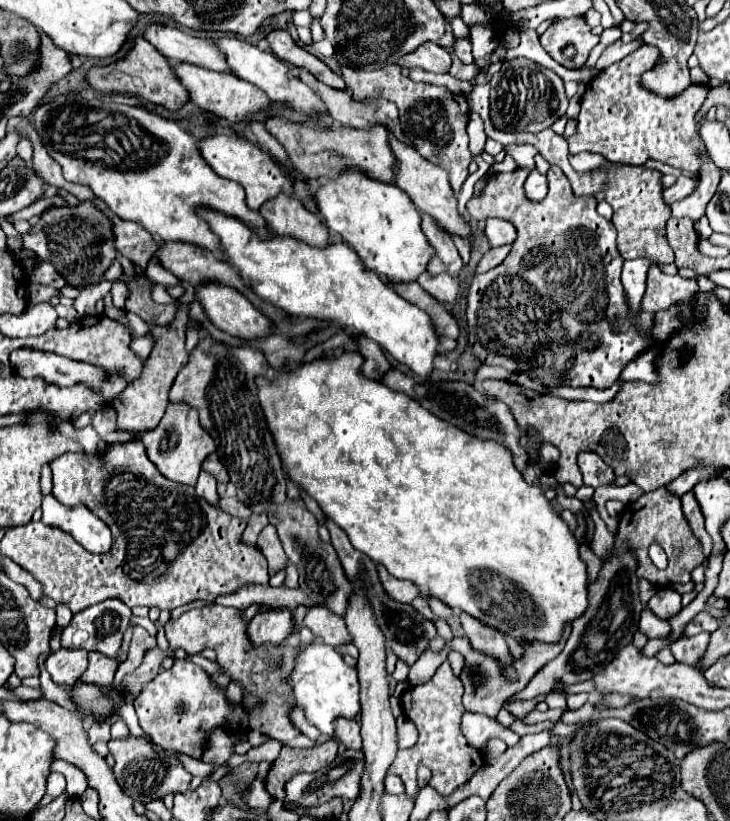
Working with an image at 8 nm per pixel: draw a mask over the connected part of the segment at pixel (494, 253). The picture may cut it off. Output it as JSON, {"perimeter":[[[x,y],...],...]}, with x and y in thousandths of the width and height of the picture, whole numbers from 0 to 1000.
{"perimeter":[[[690,297],[690,300],[674,302],[671,307],[666,307],[666,309],[663,309],[663,314],[660,314],[660,317],[658,317],[658,322],[655,322],[655,331],[660,334],[660,331],[668,331],[668,329],[679,326],[682,322],[688,322],[688,317],[696,312],[699,302],[701,302],[701,297]]]}

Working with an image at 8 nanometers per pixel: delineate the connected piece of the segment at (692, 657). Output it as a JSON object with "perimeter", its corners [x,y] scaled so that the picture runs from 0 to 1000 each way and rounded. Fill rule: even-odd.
{"perimeter":[[[962,770],[956,775],[951,775],[951,777],[937,775],[937,777],[926,780],[926,782],[921,782],[918,792],[921,792],[926,806],[937,806],[937,809],[945,809],[951,814],[962,814],[959,804],[962,804],[962,799],[967,794],[970,782],[973,782],[973,772]]]}

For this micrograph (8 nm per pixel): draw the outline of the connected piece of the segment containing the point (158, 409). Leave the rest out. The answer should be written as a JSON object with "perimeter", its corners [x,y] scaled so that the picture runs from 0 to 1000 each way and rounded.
{"perimeter":[[[247,341],[247,346],[255,351],[252,361],[247,363],[247,375],[244,382],[238,385],[238,390],[230,397],[211,397],[205,403],[205,408],[212,413],[212,420],[208,431],[203,434],[203,446],[195,448],[192,460],[181,463],[153,490],[148,490],[148,495],[156,495],[159,504],[162,504],[162,519],[159,524],[167,526],[200,526],[200,524],[211,524],[219,514],[219,509],[227,502],[230,495],[230,477],[236,473],[236,465],[241,460],[241,456],[247,453],[247,448],[255,446],[258,431],[252,424],[255,417],[255,395],[258,395],[258,373],[260,368],[268,365],[266,361],[266,348],[258,346],[255,341]]]}

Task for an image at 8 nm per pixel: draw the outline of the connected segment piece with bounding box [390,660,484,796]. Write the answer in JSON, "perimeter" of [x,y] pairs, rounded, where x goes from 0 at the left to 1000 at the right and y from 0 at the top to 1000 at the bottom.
{"perimeter":[[[614,804],[597,816],[597,821],[584,833],[564,836],[553,843],[551,862],[553,862],[553,870],[570,882],[575,892],[575,901],[570,909],[545,916],[540,931],[534,933],[534,940],[551,948],[559,970],[570,965],[573,933],[586,933],[592,938],[589,957],[605,965],[605,970],[614,970],[614,965],[622,965],[630,955],[644,950],[644,945],[655,938],[655,926],[658,926],[658,933],[663,931],[660,918],[638,909],[638,899],[633,896],[633,889],[630,889],[630,877],[638,867],[633,857],[633,843],[636,843],[633,831],[619,821]]]}

